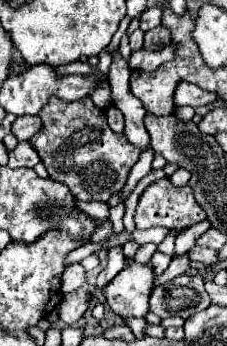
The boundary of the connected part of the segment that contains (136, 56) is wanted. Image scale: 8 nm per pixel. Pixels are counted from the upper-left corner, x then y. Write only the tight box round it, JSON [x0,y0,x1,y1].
[128,44,176,72]

